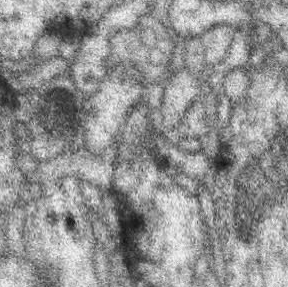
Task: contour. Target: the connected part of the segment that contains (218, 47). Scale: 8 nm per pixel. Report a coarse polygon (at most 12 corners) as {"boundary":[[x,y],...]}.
{"boundary":[[218,25],[200,34],[205,69],[224,61],[235,29]]}

